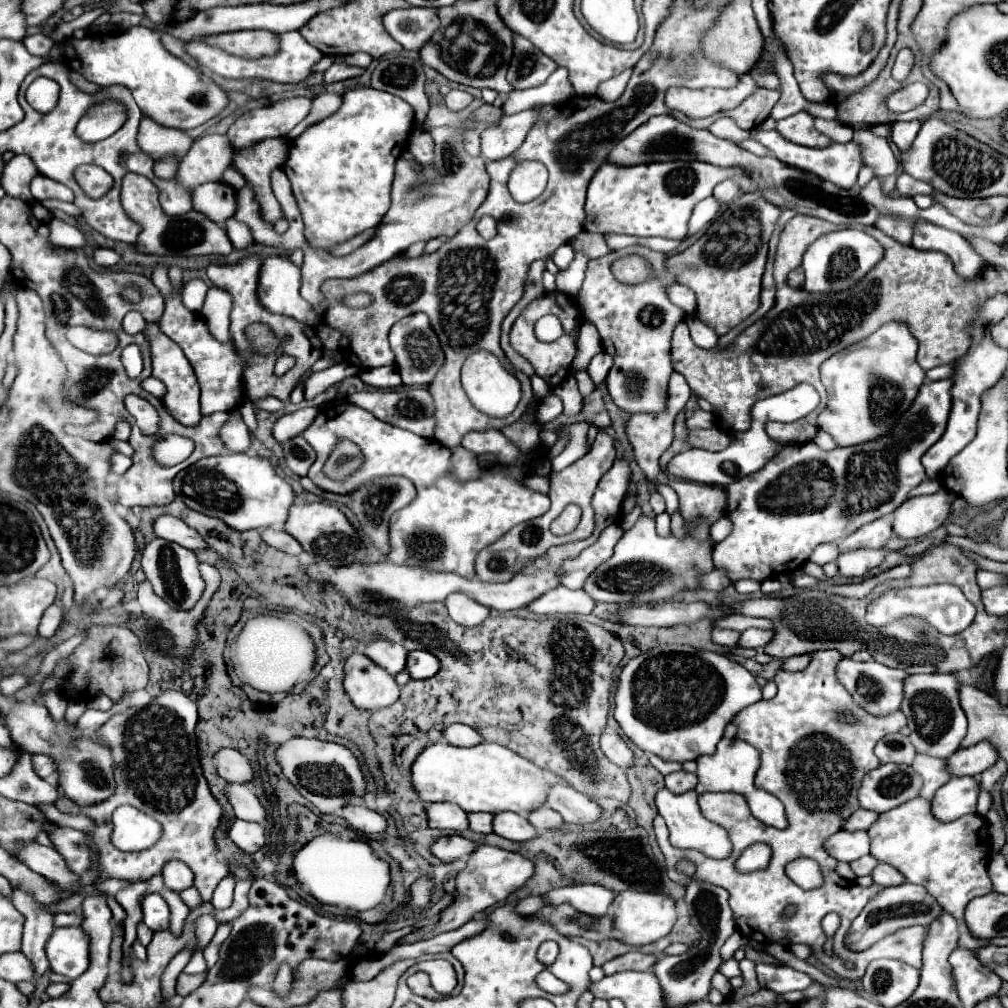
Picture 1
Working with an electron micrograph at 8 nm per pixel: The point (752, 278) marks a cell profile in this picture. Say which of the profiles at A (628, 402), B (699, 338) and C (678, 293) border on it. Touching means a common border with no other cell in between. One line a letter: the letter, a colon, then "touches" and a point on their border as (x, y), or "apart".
A: touches (667, 270)
B: touches (707, 324)
C: touches (693, 292)

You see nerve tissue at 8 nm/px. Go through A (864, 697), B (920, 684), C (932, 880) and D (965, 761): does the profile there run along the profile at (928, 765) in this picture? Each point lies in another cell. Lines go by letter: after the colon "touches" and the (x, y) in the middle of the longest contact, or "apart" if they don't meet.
A: apart
B: touches (931, 756)
C: touches (923, 798)
D: touches (948, 768)

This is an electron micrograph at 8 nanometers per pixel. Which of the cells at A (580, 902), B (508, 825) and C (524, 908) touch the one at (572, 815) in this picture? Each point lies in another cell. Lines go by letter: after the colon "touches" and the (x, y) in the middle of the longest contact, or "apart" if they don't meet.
A: apart
B: apart
C: apart

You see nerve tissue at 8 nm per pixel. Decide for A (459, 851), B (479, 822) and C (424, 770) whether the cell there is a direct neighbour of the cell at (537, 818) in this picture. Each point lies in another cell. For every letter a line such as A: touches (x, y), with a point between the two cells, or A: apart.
A: apart
B: apart
C: touches (534, 808)

